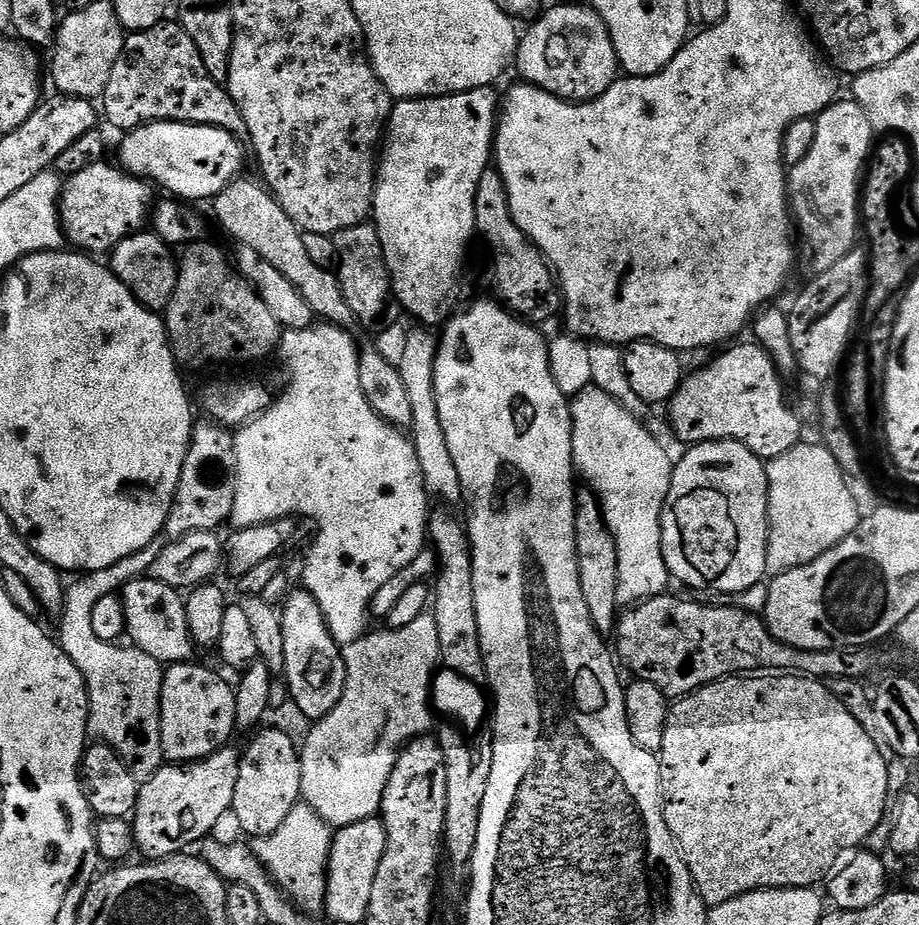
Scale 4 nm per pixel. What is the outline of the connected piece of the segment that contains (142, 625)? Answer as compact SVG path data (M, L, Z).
M141 578L125 585L119 597L126 610L126 636L135 647L150 654L163 666L193 659L194 641L186 622L185 597L177 589L151 578Z

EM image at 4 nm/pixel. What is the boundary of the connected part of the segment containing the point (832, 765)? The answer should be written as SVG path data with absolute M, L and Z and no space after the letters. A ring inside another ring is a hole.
M737 674L707 684L705 688L699 688L689 696L679 697L669 707L666 734L662 734L662 746L658 753L660 797L664 803L666 826L676 840L676 847L680 849L680 854L690 870L696 892L704 899L705 905L715 906L730 902L730 898L738 898L747 892L761 892L763 888L811 888L819 885L819 880L823 881L833 871L832 863L836 860L836 852L844 852L847 848L859 849L863 845L860 843L883 822L884 811L889 811L887 763L880 750L877 737L846 710L831 692L829 685L811 676Z

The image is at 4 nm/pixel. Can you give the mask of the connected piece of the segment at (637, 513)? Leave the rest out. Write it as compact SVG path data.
M590 387L582 390L577 396L571 397L570 407L572 410L572 462L575 471L582 477L583 483L591 488L596 494L596 499L600 502L600 508L604 511L604 521L610 530L610 534L614 538L614 542L618 546L618 605L635 606L643 602L643 600L653 600L655 596L665 595L669 591L670 577L668 567L666 566L666 558L662 558L662 510L666 498L670 494L670 482L672 481L672 470L674 467L673 457L668 457L668 452L652 437L652 432L647 428L645 421L641 417L631 413L630 410L623 407L619 401L611 397L610 394L604 393L596 387Z

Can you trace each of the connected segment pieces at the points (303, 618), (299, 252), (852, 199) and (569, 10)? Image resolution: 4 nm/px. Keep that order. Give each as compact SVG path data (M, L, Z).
M297 590L282 606L282 635L285 639L283 679L288 679L288 692L296 708L308 722L328 716L344 693L346 666L341 645L328 633L322 610L311 594Z
M244 179L233 180L226 190L222 190L211 201L210 207L217 222L237 240L237 245L254 250L254 254L266 258L266 262L270 262L278 274L284 275L296 287L298 294L306 298L306 306L310 306L313 317L355 333L358 321L342 294L342 286L335 271L318 266L318 262L310 262L300 229L286 214L286 210L282 210L276 197L263 183L255 184L252 180Z
M851 98L837 99L829 108L815 117L815 121L814 146L810 146L810 154L806 154L802 162L791 165L786 179L790 212L798 225L799 263L800 260L804 263L805 270L812 275L812 278L820 278L831 273L837 266L843 265L851 257L848 255L856 244L856 231L858 233L861 231L862 177L865 175L866 165L874 148L874 139L872 140L874 129L872 123L866 118L862 106L858 106Z
M587 3L560 4L557 8L541 11L531 21L528 29L523 29L516 46L514 68L520 71L519 79L535 88L554 94L559 100L569 102L587 102L597 100L618 79L618 61L614 42L610 38L610 30L606 30L606 22Z

